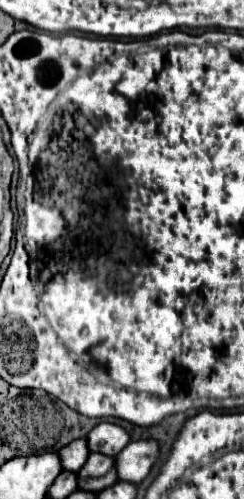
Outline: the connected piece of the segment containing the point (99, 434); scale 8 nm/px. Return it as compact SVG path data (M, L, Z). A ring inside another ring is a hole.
M100 422L88 434L90 452L102 452L108 456L118 456L128 442L130 442L130 434L122 426L110 422Z

